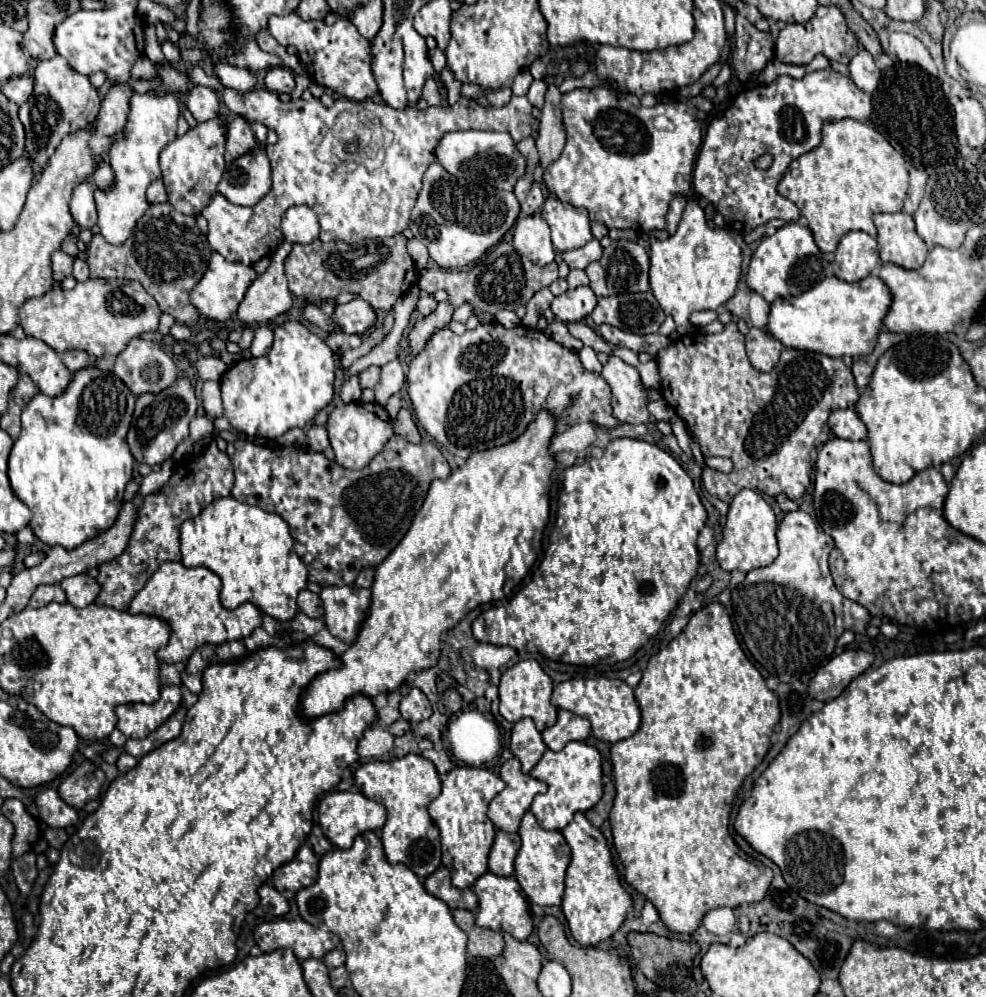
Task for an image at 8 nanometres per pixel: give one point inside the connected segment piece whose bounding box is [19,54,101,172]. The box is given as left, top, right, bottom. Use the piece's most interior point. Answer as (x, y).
(63, 101)

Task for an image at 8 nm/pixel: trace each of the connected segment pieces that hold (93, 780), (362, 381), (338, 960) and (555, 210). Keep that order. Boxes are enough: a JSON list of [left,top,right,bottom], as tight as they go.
[[59,760,105,810],[359,366,379,388],[323,948,345,968],[541,198,593,252]]

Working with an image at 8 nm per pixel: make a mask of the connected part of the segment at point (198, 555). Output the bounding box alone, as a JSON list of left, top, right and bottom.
[181,496,307,622]

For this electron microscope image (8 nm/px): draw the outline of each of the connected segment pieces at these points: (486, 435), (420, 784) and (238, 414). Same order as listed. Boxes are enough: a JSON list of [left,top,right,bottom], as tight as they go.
[[407,324,621,460],[355,754,441,878],[223,322,335,440]]

